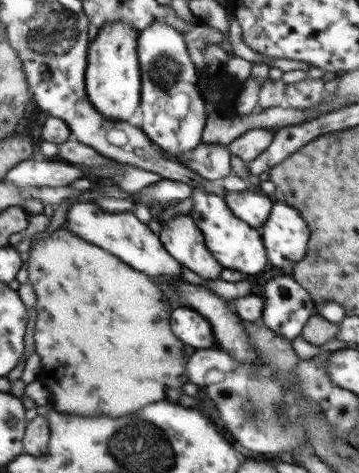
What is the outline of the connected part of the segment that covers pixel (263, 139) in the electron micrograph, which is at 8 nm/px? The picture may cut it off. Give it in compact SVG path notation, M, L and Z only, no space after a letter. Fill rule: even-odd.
M252 128L227 144L226 148L230 155L250 162L264 153L272 141L273 134L268 129Z

